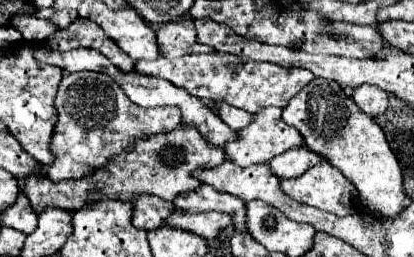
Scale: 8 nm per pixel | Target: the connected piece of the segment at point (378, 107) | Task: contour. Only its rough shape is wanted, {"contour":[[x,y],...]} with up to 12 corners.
{"contour":[[362,84],[354,90],[354,102],[368,116],[388,108],[388,92]]}

